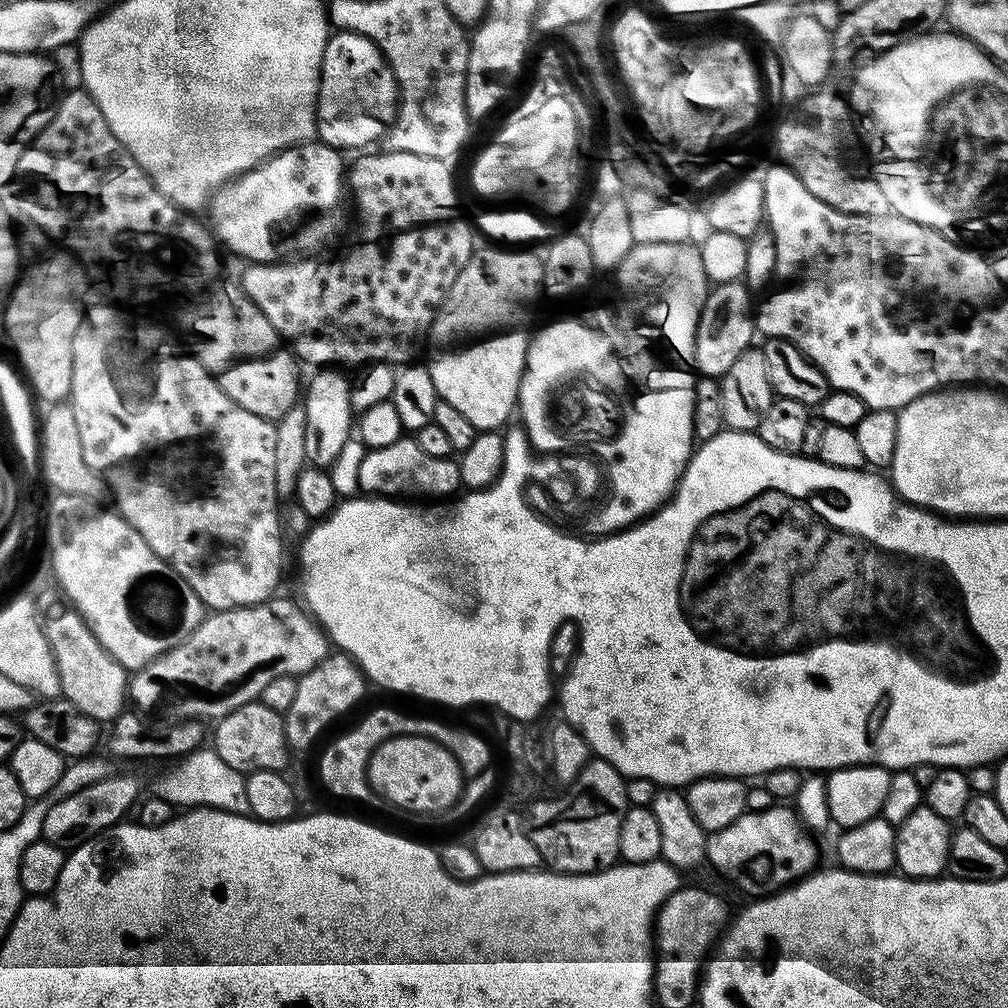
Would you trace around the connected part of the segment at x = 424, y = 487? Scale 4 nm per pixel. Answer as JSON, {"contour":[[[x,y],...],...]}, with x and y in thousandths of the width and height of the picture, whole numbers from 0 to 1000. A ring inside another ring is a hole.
{"contour":[[[398,435],[392,437],[387,442],[371,444],[360,449],[357,461],[353,464],[353,476],[357,479],[356,487],[361,490],[368,490],[374,494],[421,494],[417,492],[426,492],[426,497],[433,498],[436,492],[444,492],[448,494],[457,487],[456,462],[448,454],[431,454],[419,446],[419,442],[413,440],[412,436]]]}

